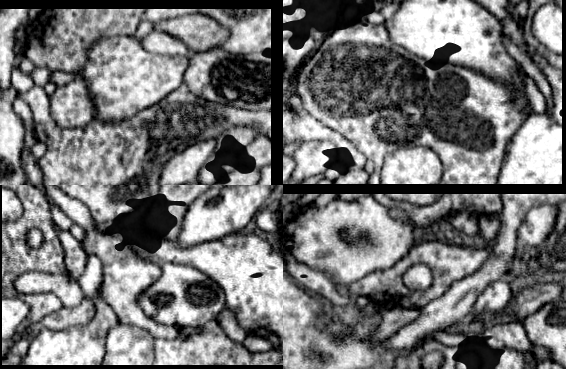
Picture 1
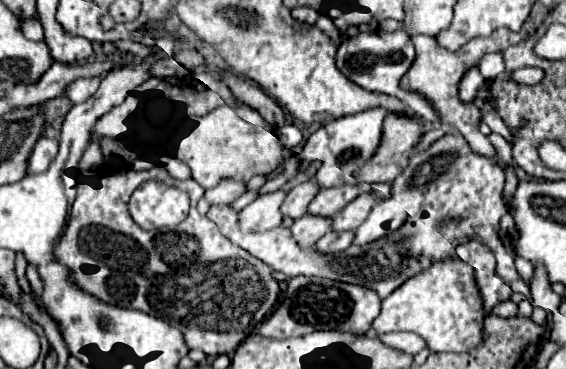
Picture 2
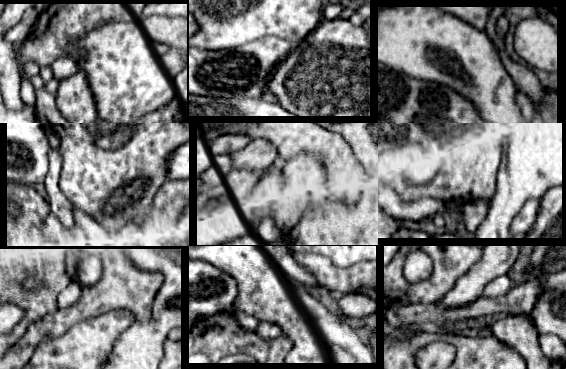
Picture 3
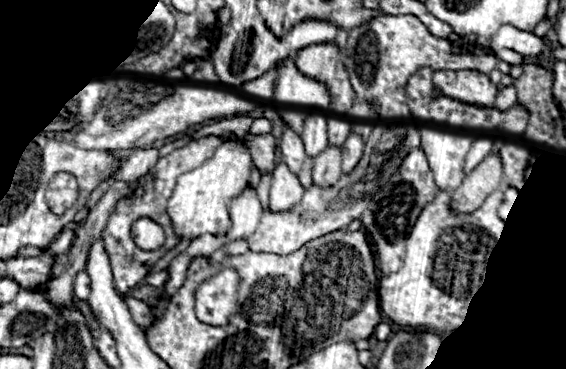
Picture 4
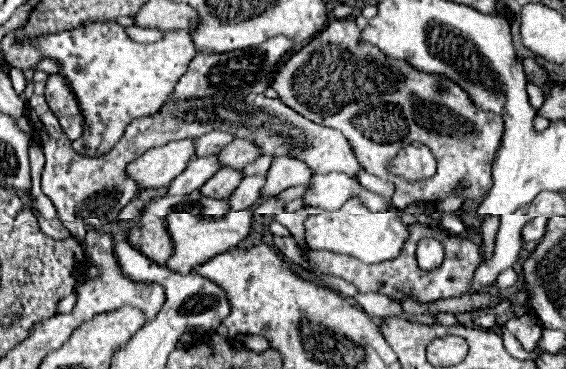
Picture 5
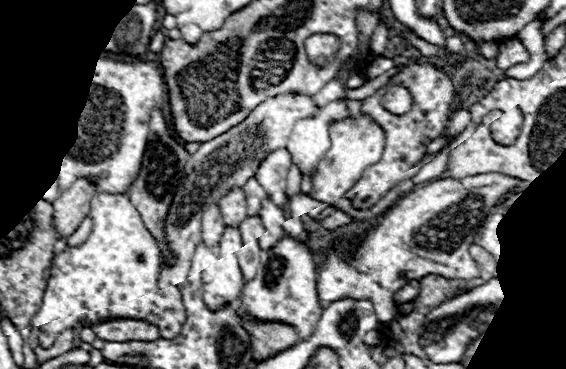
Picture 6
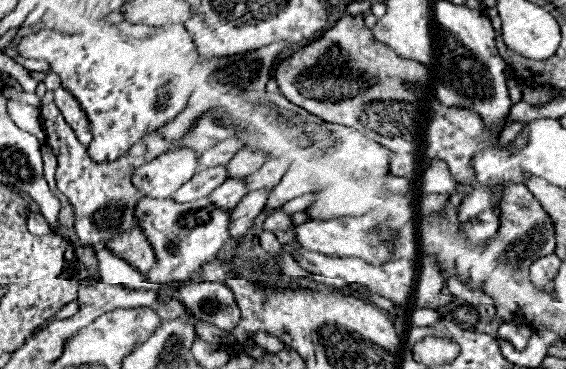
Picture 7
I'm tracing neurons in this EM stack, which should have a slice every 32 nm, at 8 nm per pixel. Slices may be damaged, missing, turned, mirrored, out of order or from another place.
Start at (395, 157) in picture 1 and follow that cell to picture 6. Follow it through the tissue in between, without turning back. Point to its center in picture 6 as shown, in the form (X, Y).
(319, 48)

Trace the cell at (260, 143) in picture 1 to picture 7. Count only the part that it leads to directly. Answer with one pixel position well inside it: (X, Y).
(246, 163)

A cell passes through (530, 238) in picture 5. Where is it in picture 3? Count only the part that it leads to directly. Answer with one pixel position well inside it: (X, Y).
(524, 223)

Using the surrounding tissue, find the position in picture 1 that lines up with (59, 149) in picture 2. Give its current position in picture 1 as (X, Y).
(517, 235)

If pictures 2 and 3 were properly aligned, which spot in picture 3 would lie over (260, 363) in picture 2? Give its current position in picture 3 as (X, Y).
(292, 13)

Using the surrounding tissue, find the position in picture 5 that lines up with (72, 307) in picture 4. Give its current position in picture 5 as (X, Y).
(528, 278)

